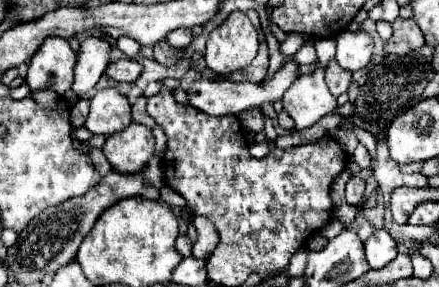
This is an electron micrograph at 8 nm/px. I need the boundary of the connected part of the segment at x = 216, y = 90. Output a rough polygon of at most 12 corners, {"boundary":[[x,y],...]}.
{"boundary":[[296,62],[250,84],[200,78],[188,104],[210,116],[276,102],[298,78]]}

